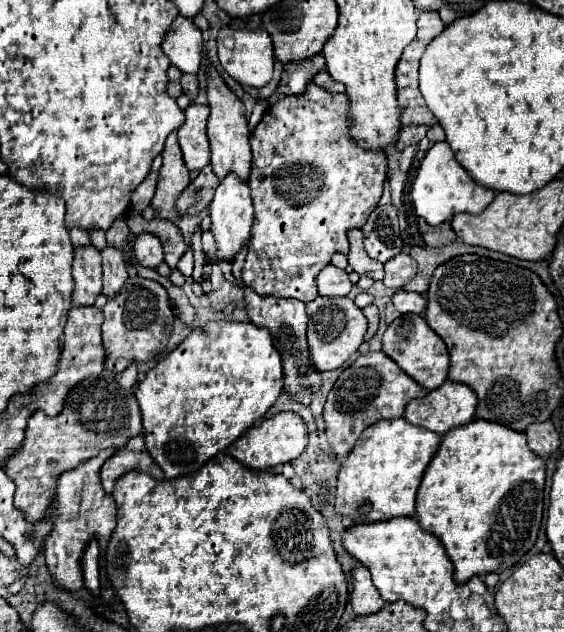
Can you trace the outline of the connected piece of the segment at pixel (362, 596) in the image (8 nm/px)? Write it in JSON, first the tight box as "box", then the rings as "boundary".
{"box":[351,566,385,616],"boundary":[[[365,566],[353,570],[353,592],[351,592],[351,606],[357,616],[375,614],[383,608],[385,600],[381,598],[379,590],[373,586],[371,572]]]}

